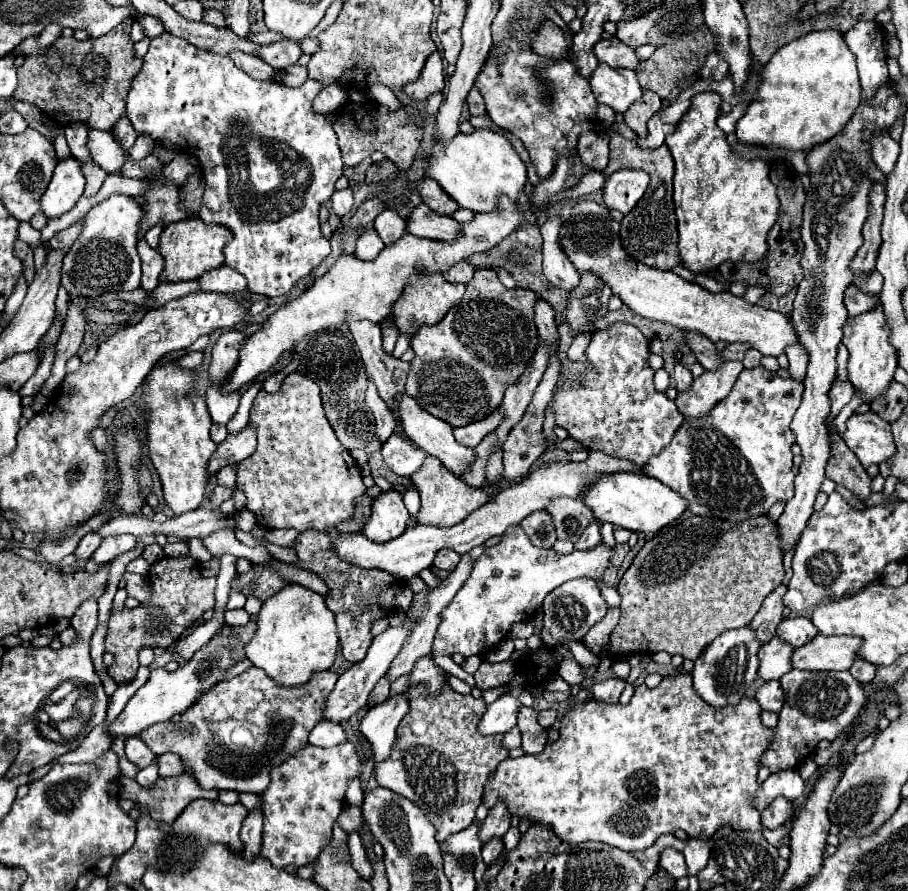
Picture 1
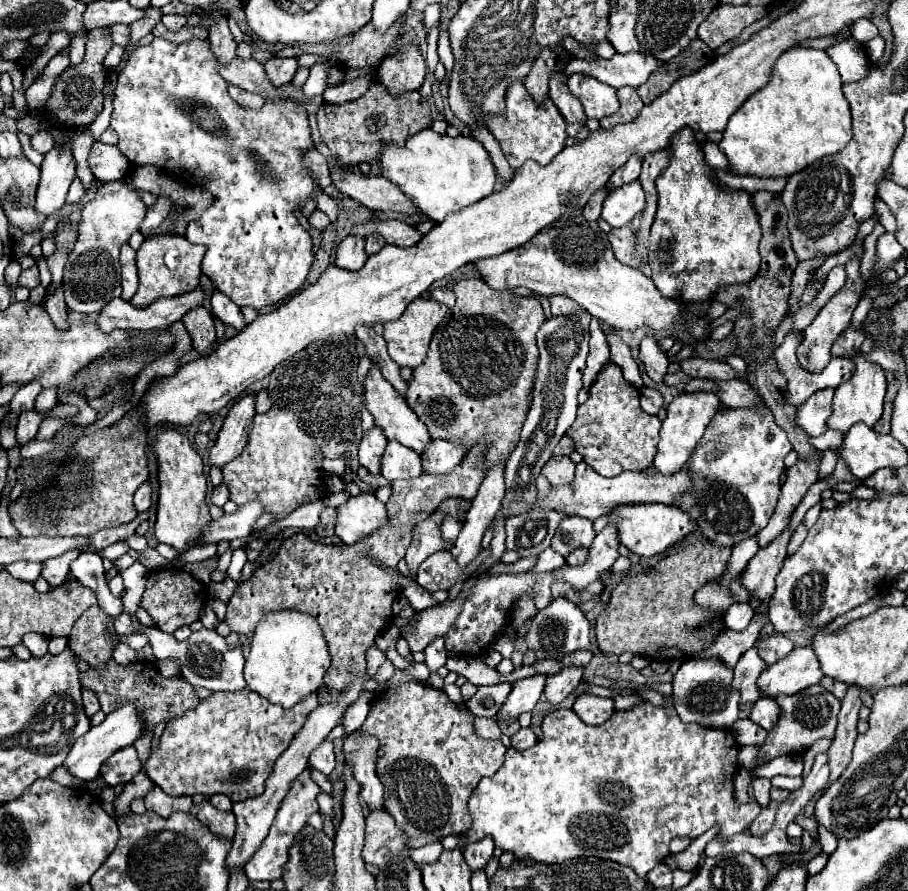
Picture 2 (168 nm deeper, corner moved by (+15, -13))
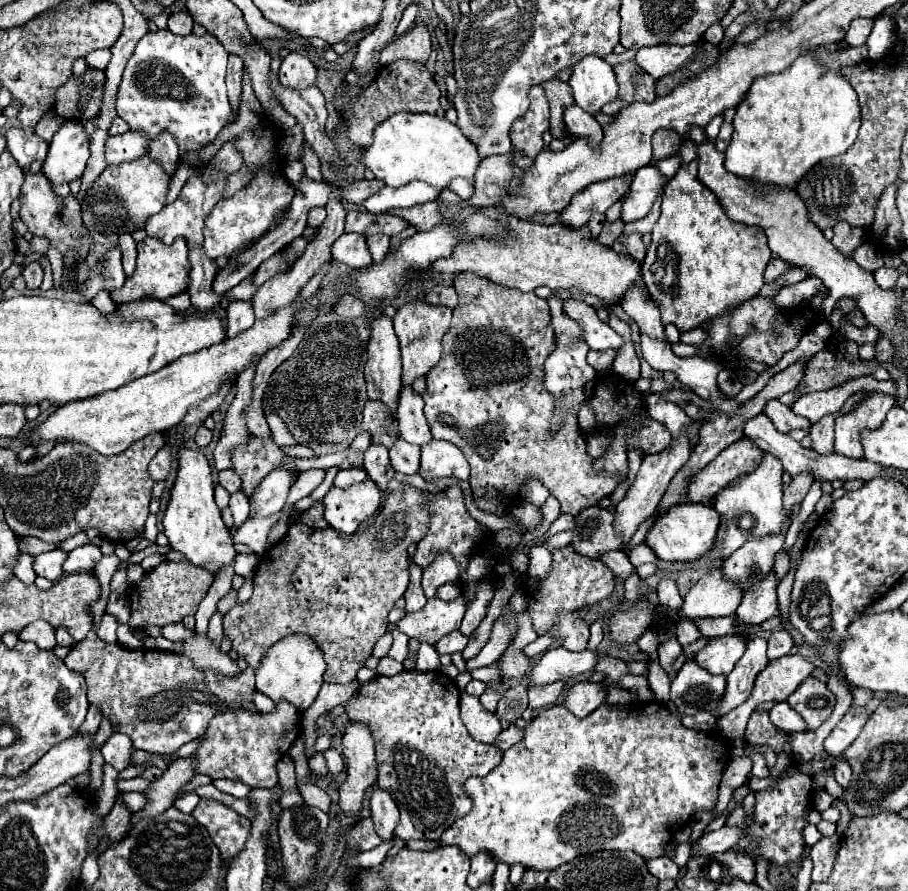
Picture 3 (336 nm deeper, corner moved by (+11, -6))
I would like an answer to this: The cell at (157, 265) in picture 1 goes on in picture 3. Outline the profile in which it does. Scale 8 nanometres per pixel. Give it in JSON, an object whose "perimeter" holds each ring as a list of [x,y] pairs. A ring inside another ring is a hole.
{"perimeter":[[[122,234],[118,240],[118,246],[122,250],[122,264],[124,264],[124,272],[126,276],[132,276],[134,266],[136,266],[136,242],[130,234]]]}

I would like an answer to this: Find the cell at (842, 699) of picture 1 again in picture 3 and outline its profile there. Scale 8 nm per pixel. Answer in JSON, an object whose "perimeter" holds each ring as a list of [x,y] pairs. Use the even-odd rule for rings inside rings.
{"perimeter":[[[808,676],[786,702],[806,720],[808,730],[816,730],[832,714],[836,698],[824,682]]]}

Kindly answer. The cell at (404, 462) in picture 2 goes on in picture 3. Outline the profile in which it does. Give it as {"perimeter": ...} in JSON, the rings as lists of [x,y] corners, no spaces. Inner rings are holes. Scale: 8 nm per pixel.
{"perimeter":[[[398,438],[390,448],[390,464],[396,472],[402,474],[418,474],[420,468],[420,446],[404,442]]]}

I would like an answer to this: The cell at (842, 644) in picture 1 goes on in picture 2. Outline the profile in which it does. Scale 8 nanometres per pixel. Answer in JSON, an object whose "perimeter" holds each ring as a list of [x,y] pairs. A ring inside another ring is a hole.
{"perimeter":[[[796,647],[788,657],[762,671],[758,677],[758,687],[766,697],[776,697],[780,693],[794,695],[820,683],[822,677],[824,673],[812,647]]]}

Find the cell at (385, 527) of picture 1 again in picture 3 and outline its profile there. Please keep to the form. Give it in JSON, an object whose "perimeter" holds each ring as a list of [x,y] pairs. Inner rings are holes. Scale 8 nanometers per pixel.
{"perimeter":[[[366,478],[350,488],[330,488],[322,502],[326,522],[340,534],[354,534],[364,520],[376,516],[382,490]]]}

